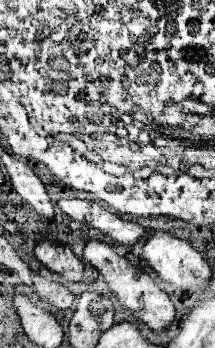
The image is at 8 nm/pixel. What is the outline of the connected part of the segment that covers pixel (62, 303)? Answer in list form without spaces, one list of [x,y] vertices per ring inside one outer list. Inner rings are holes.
[[[41,276],[33,278],[33,288],[39,298],[49,300],[57,310],[69,310],[75,302],[75,296],[67,290],[67,286],[57,282],[41,282]]]

